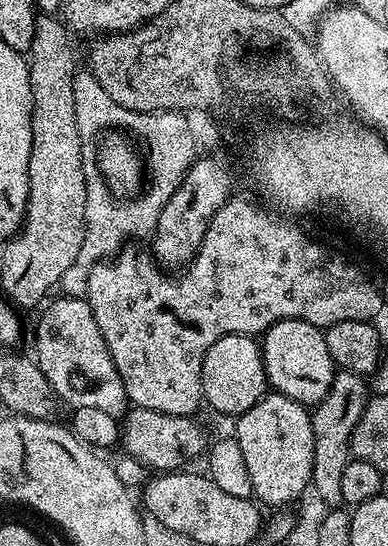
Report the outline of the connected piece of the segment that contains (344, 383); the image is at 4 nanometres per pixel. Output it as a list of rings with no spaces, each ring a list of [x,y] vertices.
[[[343,369],[334,372],[331,391],[327,391],[325,398],[312,410],[315,459],[311,489],[312,492],[317,492],[318,499],[325,507],[337,507],[342,504],[343,491],[339,488],[339,479],[343,479],[343,467],[347,467],[351,460],[349,444],[355,431],[355,423],[359,423],[370,396],[371,389],[366,378]]]

